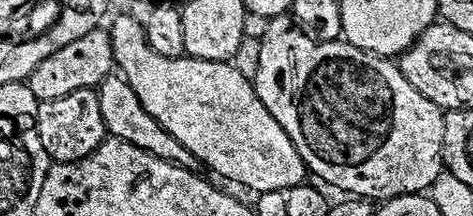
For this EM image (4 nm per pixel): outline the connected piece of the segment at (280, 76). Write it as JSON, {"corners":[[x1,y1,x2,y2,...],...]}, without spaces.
{"corners":[[287,16,270,19,267,23,267,31,262,38,258,39,257,46,259,46,259,59,255,62,255,74,253,73,255,94,261,100,261,104,265,104,265,108,271,113,273,120,277,120,277,124,281,124,281,128,287,133,289,140,293,140,303,165,312,175,316,174,320,178,320,180,318,179,320,183,328,182,329,185,344,190,344,195,347,196,358,196,368,200,376,200,375,198,386,200,402,194,417,194,426,191,433,184,433,180,437,180,437,176,444,173,444,111,439,109,432,100,423,96,417,88,409,84,409,80,405,78,398,65,390,57,362,50,346,40,318,42,309,37,308,34,303,33,302,30,293,28,292,19]]}

